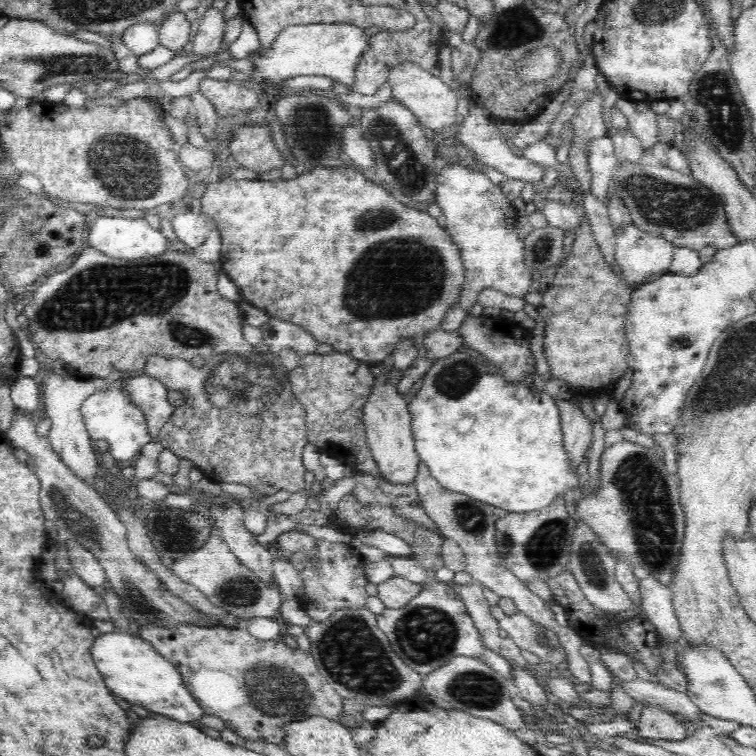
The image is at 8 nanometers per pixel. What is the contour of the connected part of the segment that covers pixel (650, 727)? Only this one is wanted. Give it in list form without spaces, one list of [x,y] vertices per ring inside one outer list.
[[[644,706],[637,726],[641,740],[682,740],[686,736],[685,725],[678,721],[673,714],[660,707]]]

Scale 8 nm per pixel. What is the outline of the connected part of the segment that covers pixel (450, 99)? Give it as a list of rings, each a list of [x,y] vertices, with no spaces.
[[[402,62],[389,69],[387,82],[391,86],[391,98],[410,109],[422,127],[431,128],[433,131],[448,131],[454,130],[459,123],[459,115],[456,113],[457,93],[438,74],[433,75],[414,62]]]

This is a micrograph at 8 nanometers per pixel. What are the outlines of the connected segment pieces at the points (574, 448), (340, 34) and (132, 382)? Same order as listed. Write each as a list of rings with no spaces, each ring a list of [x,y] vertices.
[[[560,399],[558,401],[560,416],[563,420],[564,445],[570,453],[572,467],[575,470],[577,465],[584,460],[584,456],[591,446],[594,422],[588,420],[580,407],[568,403],[570,399]]]
[[[314,23],[287,26],[268,45],[272,50],[252,54],[260,56],[254,60],[254,76],[260,82],[277,83],[296,75],[316,74],[333,78],[351,88],[355,81],[356,66],[360,64],[364,52],[370,48],[368,38],[363,28],[354,25]]]
[[[145,373],[124,378],[119,383],[126,387],[132,401],[144,410],[148,431],[156,440],[161,428],[169,422],[169,418],[175,412],[175,407],[167,398],[167,387],[158,378],[152,378]]]

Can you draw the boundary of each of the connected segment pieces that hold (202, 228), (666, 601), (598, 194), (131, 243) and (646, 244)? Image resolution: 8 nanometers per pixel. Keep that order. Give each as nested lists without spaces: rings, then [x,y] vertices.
[[[195,207],[170,218],[174,234],[188,248],[198,248],[206,242],[206,238],[215,226],[208,217],[202,216]]]
[[[647,576],[640,581],[639,593],[644,614],[655,624],[656,631],[668,641],[683,642],[683,633],[673,609],[673,594],[669,587],[656,578]]]
[[[607,136],[591,141],[588,151],[592,178],[590,193],[600,200],[600,202],[606,204],[608,200],[605,198],[605,194],[608,193],[613,174],[620,163],[613,151],[612,140]]]
[[[93,217],[85,240],[88,247],[97,248],[109,257],[126,260],[158,257],[170,248],[170,241],[160,229],[153,228],[145,219]]]
[[[634,226],[618,227],[615,230],[615,260],[622,271],[622,279],[628,284],[630,290],[648,283],[651,275],[666,273],[669,271],[673,259],[673,252],[676,246],[669,240],[664,240],[660,236],[650,235],[641,228]]]

